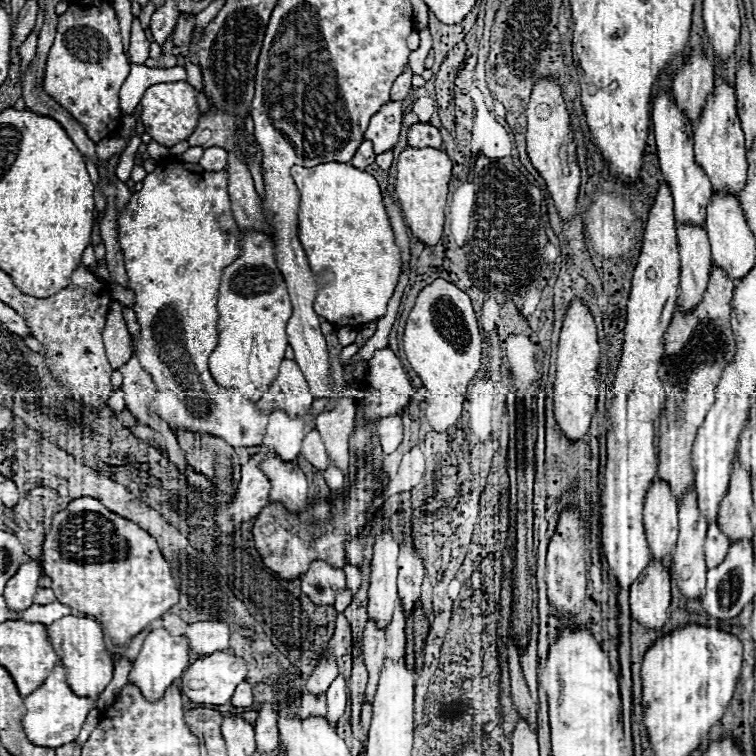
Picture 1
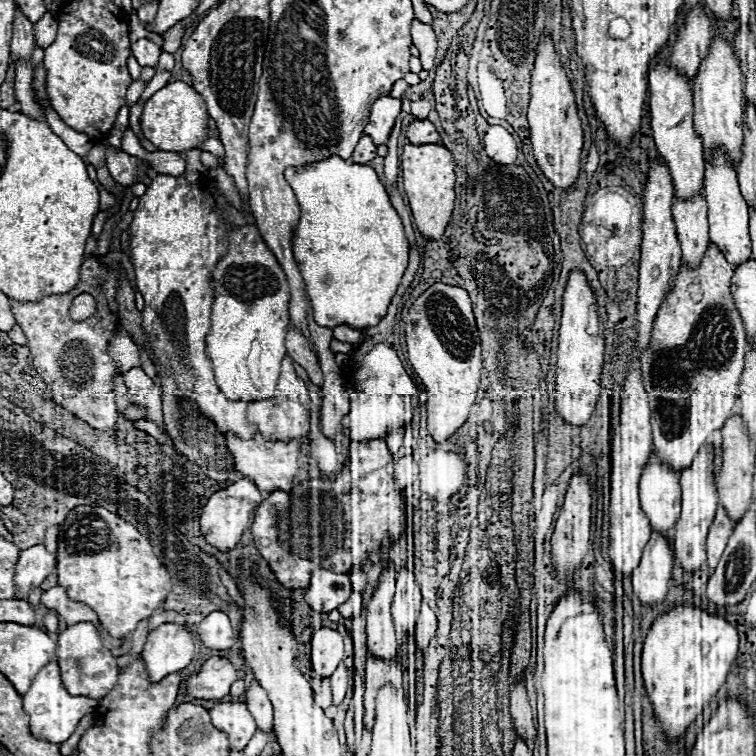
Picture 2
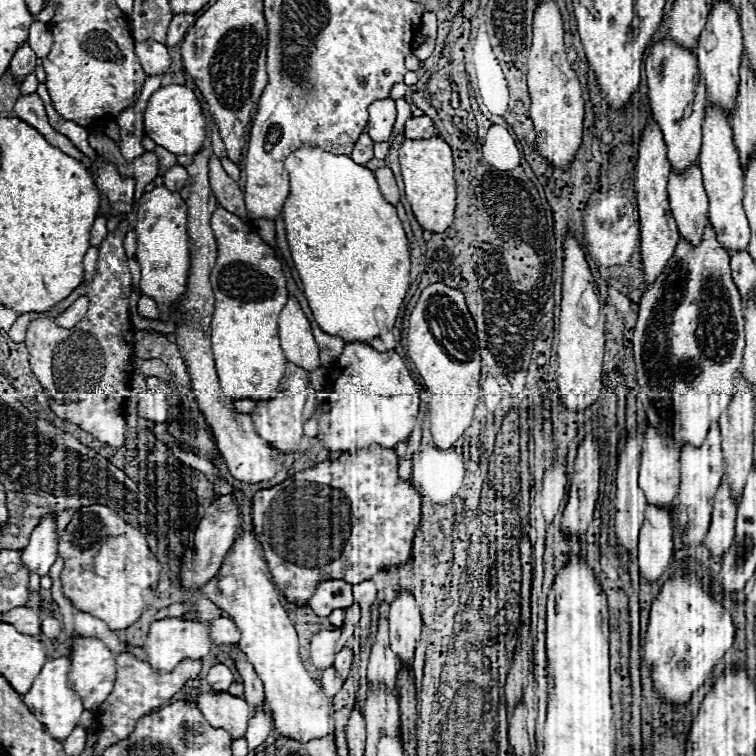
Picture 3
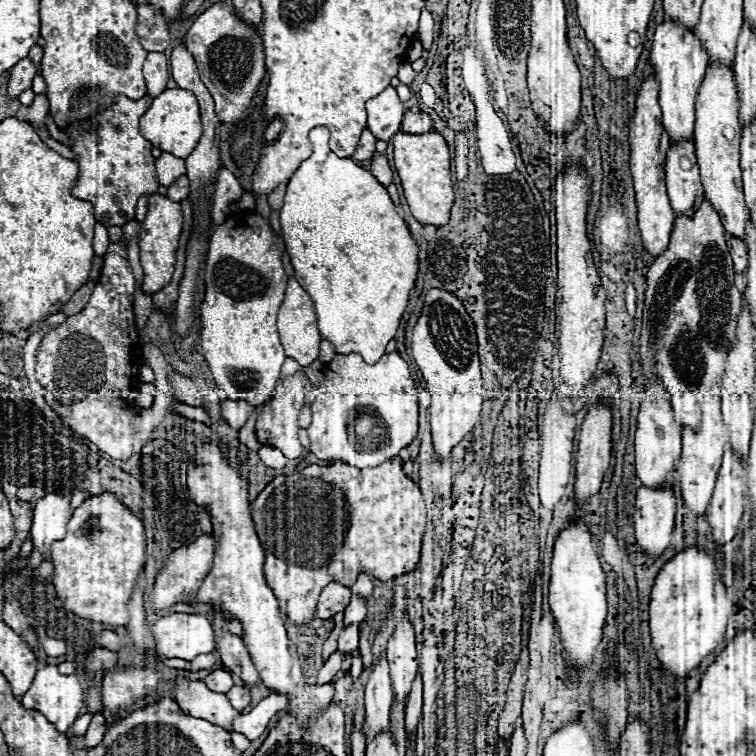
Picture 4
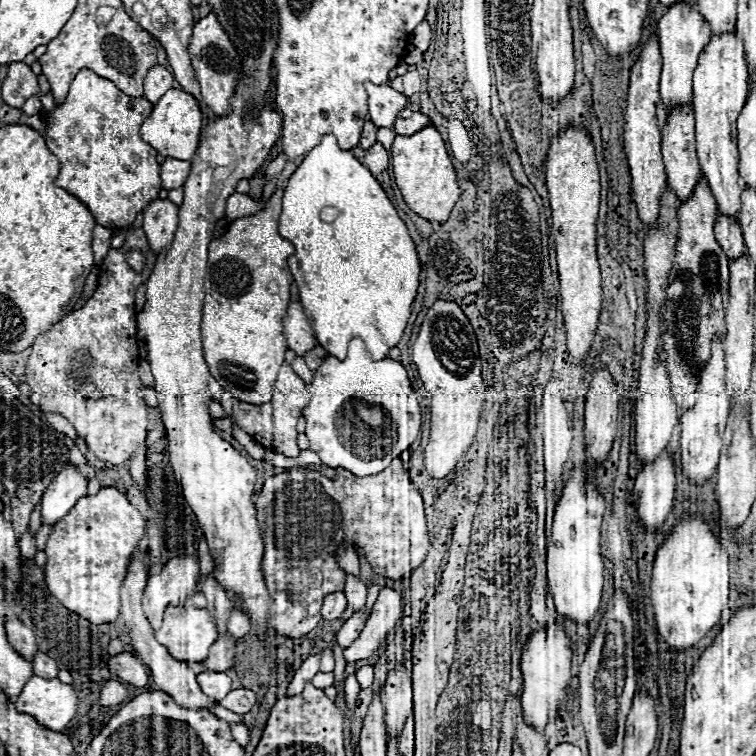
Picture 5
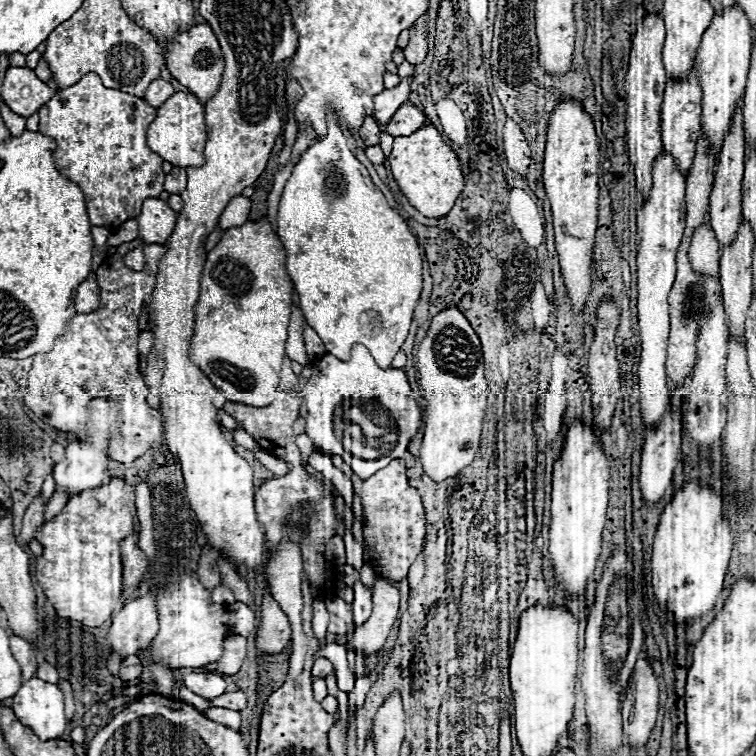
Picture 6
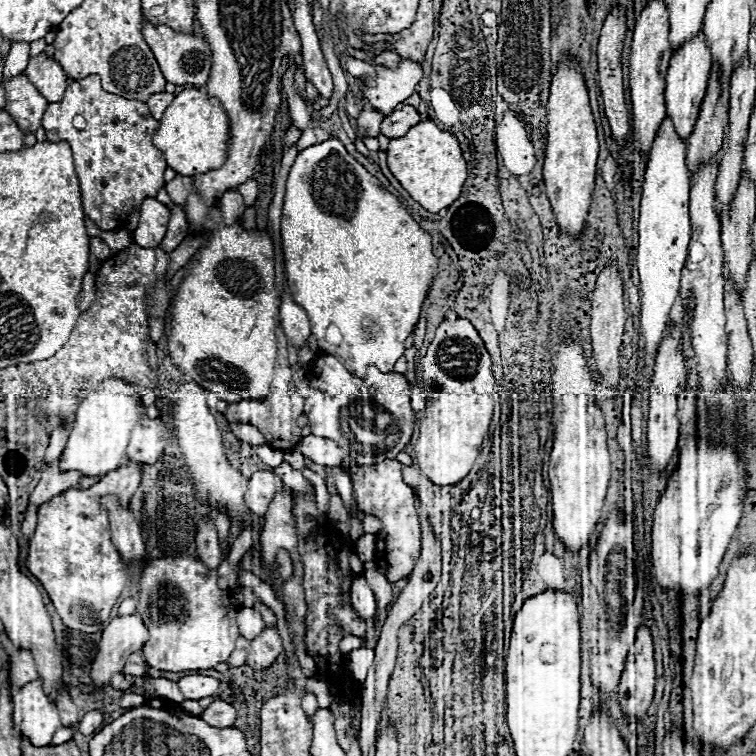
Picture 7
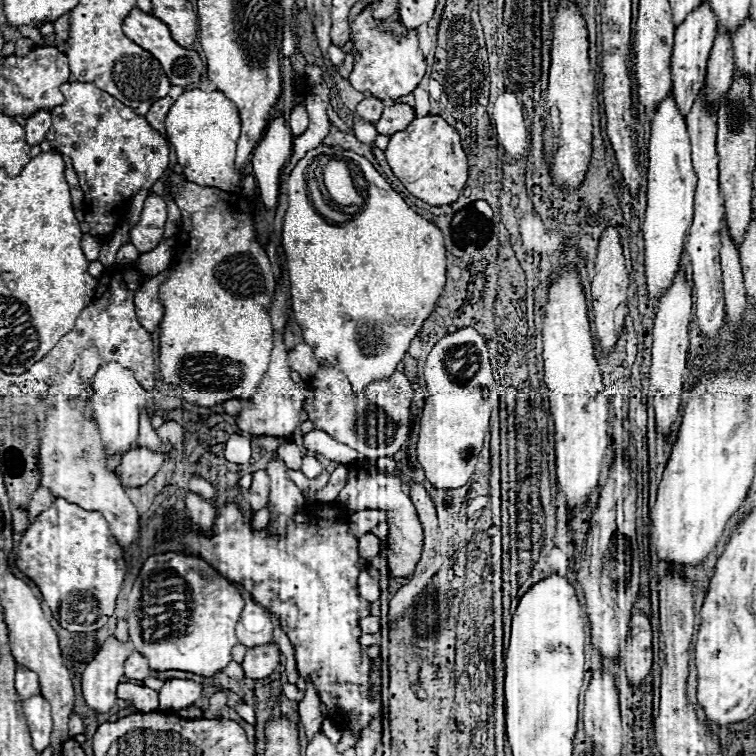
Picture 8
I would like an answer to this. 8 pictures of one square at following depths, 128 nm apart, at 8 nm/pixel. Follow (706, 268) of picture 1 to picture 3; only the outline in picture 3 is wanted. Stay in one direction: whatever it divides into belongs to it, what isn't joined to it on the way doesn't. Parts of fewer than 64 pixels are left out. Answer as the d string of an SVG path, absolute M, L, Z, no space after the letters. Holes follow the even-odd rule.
M696 164L684 172L672 170L668 176L668 198L680 234L692 244L698 244L708 218L708 198Z

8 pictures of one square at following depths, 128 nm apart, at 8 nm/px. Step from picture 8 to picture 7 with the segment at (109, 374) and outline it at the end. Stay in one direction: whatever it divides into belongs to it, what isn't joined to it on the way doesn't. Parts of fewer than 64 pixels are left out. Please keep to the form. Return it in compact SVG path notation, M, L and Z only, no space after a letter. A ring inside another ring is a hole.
M108 378L98 384L98 388L90 390L82 400L72 436L62 452L60 470L80 470L86 476L100 476L110 470L116 470L126 458L126 446L130 442L132 430L138 422L138 394L136 388L126 384L120 378Z

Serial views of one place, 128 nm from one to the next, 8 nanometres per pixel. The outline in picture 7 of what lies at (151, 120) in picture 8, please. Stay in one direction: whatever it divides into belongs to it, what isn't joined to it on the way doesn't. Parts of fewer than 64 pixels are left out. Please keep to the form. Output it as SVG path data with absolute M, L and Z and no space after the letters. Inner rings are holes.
M160 92L160 94L152 94L152 96L148 98L146 106L148 106L150 114L152 114L156 120L160 120L160 118L162 118L162 114L164 114L164 110L166 110L166 106L170 106L170 102L172 102L172 100L174 100L174 94Z

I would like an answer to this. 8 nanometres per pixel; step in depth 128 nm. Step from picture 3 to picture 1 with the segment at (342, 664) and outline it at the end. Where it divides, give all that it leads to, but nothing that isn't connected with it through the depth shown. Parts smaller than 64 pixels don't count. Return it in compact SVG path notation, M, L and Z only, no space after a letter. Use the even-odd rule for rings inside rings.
M338 676L328 692L326 692L326 698L328 698L328 722L334 726L338 722L338 718L344 714L344 708L346 708L346 700L348 700L348 690L346 690L346 680L344 676Z

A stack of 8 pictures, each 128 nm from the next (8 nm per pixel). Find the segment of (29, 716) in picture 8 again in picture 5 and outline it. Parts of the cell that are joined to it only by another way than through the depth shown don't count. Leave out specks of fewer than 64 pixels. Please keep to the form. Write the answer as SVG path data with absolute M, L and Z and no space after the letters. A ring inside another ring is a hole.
M32 676L24 690L16 696L14 706L22 714L30 714L38 724L52 732L64 732L76 714L76 692L58 678L46 680Z

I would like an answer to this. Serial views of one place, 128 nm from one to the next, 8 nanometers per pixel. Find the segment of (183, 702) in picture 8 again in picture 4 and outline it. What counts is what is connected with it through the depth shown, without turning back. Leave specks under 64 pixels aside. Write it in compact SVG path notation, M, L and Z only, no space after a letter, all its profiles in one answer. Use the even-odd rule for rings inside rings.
M222 668L210 672L210 674L204 678L204 682L206 682L206 686L208 686L210 690L220 692L220 694L226 694L226 692L230 690L230 686L234 686L232 674L226 672L226 670L222 670Z

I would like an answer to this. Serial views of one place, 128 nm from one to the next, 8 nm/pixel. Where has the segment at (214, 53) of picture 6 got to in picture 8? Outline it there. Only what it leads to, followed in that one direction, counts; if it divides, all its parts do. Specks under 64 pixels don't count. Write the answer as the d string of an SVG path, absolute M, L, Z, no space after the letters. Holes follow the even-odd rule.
M132 8L132 10L128 12L128 16L124 18L122 32L124 32L130 40L134 40L138 46L142 46L144 50L148 50L148 52L154 54L154 58L162 64L162 68L164 68L164 72L166 72L166 76L168 76L168 80L170 80L172 84L186 86L186 84L192 84L192 82L198 82L198 80L200 80L204 66L202 66L202 60L200 60L198 52L178 46L178 44L172 40L170 30L168 30L168 26L166 26L162 20L154 18L154 16L148 14L148 12L142 12L140 8Z

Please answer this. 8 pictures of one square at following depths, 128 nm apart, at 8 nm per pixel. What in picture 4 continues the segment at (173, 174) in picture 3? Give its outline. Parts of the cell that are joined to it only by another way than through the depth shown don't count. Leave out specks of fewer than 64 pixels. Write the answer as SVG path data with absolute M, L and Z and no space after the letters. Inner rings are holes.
M180 176L172 186L168 186L168 198L174 202L188 198L188 194L190 194L190 182L186 176Z

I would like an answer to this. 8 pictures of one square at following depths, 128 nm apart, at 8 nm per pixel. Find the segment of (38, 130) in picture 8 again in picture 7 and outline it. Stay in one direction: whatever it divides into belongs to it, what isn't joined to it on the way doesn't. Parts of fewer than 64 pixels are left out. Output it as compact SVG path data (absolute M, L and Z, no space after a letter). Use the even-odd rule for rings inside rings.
M14 76L4 84L6 90L6 110L18 122L24 132L36 132L42 122L42 114L48 102L38 94L38 90L28 82L26 76Z

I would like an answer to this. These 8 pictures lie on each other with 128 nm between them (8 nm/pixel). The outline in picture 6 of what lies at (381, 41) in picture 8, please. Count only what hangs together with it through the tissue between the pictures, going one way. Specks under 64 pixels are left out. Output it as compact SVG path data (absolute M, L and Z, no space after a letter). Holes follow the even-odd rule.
M402 78L398 86L394 88L384 88L380 94L374 96L374 118L380 122L380 124L386 124L394 112L404 104L408 102L408 96L410 96L410 78Z

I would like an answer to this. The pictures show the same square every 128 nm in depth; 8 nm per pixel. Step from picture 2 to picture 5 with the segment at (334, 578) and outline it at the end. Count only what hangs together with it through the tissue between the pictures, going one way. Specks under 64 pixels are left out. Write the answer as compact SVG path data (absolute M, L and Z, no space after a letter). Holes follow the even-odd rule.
M332 592L324 596L322 604L322 618L324 620L338 620L346 610L346 596L344 592Z

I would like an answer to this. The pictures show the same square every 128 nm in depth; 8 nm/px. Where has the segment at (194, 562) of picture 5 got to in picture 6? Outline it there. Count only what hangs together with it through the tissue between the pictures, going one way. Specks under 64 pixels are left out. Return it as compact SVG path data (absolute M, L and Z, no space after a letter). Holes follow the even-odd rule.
M146 594L124 608L112 618L112 626L106 634L106 646L110 652L118 652L120 658L140 654L150 646L158 634L158 616L154 594Z

